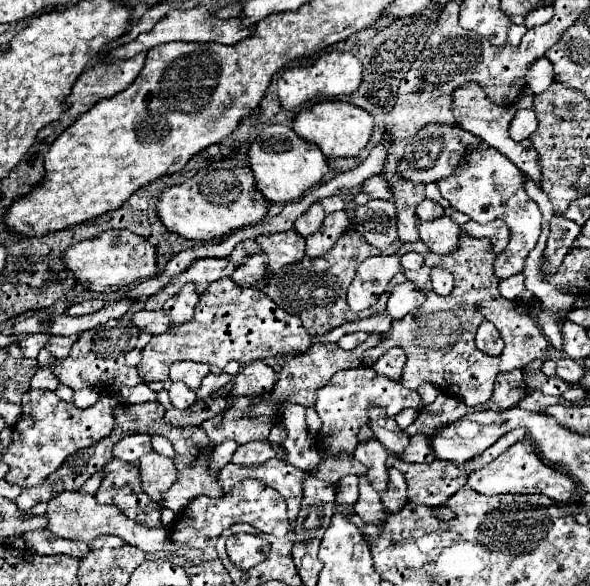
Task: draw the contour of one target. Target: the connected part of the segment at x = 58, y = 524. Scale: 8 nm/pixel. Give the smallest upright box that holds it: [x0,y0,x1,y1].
[47,491,201,563]

